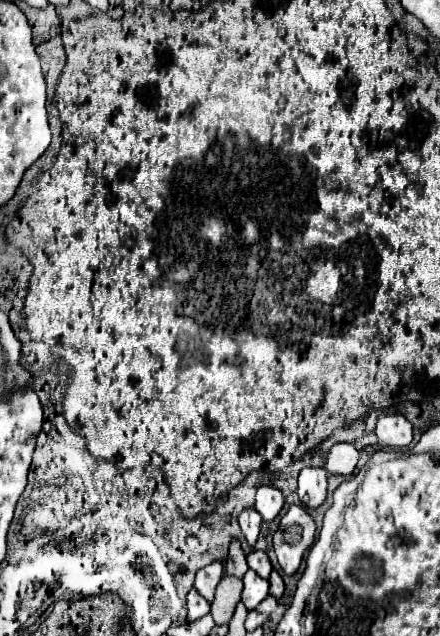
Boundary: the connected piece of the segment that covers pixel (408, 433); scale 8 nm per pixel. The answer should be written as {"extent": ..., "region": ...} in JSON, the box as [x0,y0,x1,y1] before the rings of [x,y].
{"extent":[375,413,413,449],"region":[[[399,413],[385,415],[385,417],[379,417],[377,427],[375,427],[375,435],[379,437],[381,445],[399,449],[399,447],[407,447],[413,441],[413,427]]]}

